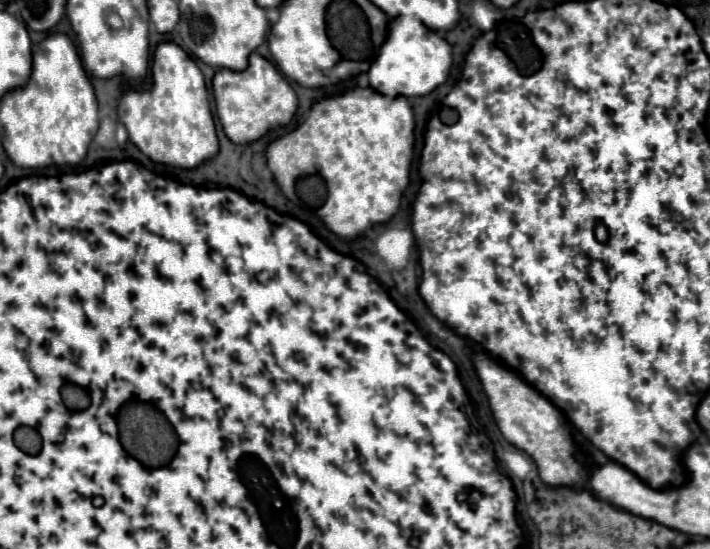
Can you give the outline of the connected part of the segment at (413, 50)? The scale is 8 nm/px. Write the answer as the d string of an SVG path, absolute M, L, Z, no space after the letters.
M410 16L390 20L390 38L382 44L374 66L368 70L368 80L374 90L384 96L424 96L446 82L452 66L450 44L434 30Z

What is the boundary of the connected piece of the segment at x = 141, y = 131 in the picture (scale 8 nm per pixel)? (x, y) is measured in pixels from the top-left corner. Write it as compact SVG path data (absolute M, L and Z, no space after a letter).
M160 42L156 46L150 88L126 88L118 102L118 118L126 126L130 142L154 162L176 168L196 168L218 152L204 76L196 62L174 42Z

